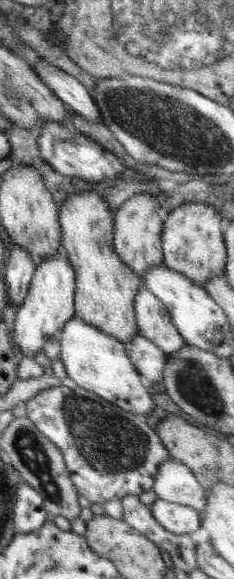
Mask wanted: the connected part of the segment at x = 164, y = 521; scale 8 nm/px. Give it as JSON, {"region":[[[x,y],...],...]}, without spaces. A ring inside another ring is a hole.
{"region":[[[157,498],[150,508],[152,517],[174,534],[193,533],[200,528],[200,515],[190,506]]]}

